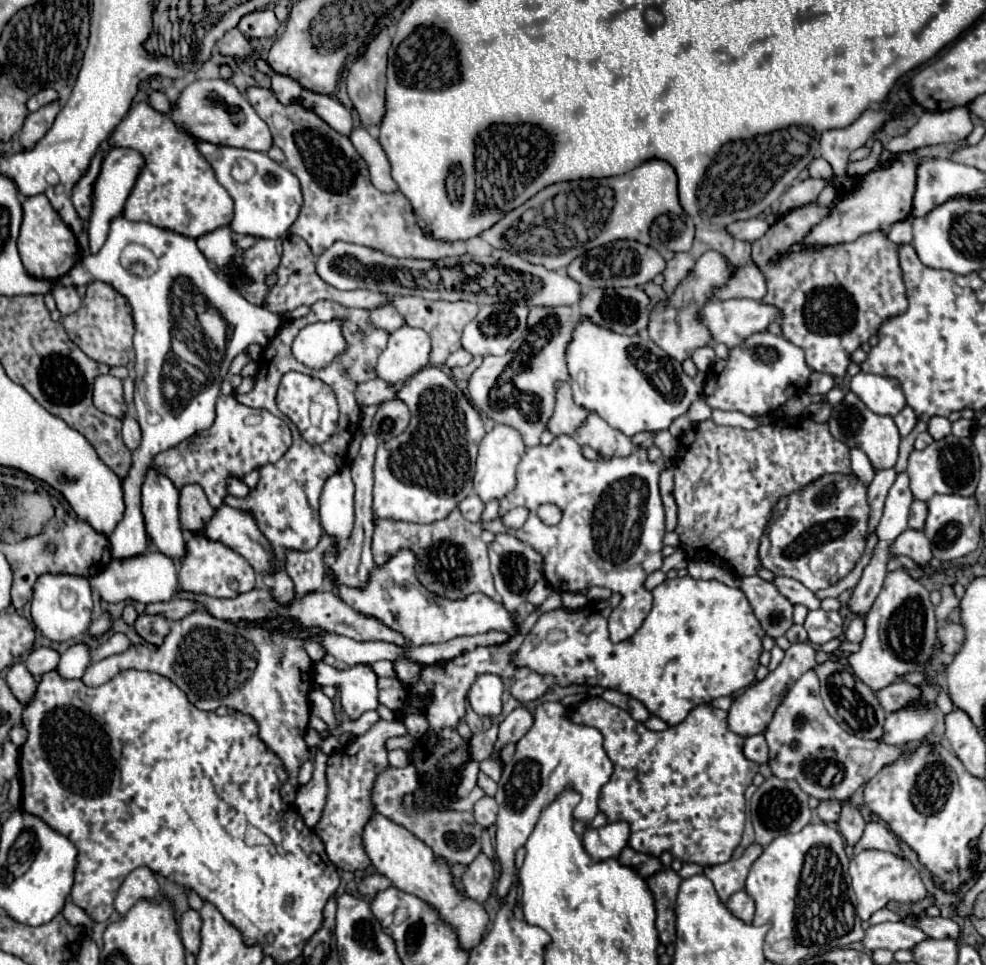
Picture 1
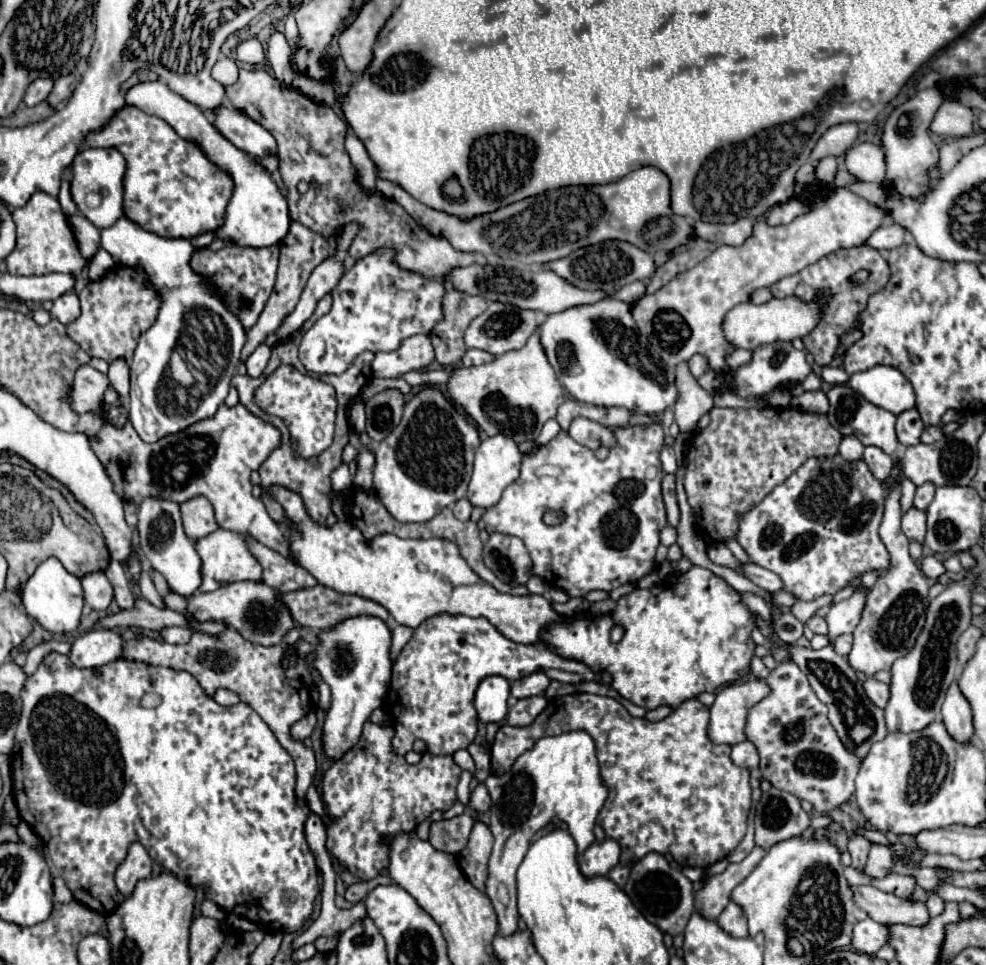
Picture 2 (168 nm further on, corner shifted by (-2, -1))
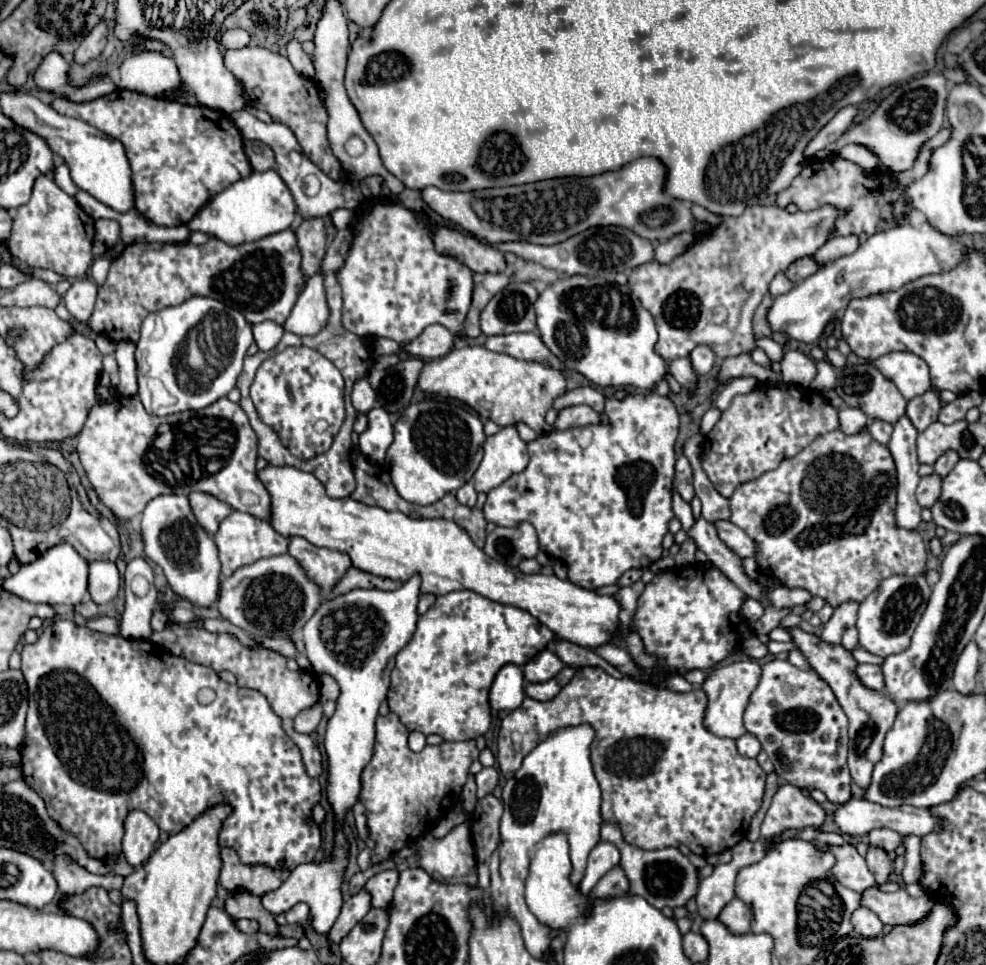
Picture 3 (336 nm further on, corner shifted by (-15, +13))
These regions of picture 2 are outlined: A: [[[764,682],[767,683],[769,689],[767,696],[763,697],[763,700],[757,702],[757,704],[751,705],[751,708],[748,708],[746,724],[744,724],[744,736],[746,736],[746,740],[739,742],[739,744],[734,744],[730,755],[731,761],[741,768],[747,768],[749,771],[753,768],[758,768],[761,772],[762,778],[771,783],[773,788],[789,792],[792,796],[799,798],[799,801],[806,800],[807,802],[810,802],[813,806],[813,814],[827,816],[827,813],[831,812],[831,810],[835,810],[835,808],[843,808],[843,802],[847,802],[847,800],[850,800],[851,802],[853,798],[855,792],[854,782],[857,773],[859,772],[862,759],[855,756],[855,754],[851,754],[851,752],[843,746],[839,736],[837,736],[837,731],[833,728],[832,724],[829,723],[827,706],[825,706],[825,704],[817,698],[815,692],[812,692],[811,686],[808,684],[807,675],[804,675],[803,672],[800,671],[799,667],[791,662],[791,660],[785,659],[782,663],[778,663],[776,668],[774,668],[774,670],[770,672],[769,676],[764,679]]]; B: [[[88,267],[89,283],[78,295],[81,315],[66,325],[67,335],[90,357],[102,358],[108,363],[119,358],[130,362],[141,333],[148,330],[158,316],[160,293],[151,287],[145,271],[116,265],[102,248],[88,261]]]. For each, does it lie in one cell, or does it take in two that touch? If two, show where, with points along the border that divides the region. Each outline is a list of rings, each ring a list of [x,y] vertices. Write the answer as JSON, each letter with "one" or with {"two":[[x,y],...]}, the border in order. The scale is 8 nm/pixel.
{"A":{"two":[[746,739],[754,745],[755,751],[758,754],[758,767]]},"B":{"two":[[116,266],[100,279],[89,281]]}}

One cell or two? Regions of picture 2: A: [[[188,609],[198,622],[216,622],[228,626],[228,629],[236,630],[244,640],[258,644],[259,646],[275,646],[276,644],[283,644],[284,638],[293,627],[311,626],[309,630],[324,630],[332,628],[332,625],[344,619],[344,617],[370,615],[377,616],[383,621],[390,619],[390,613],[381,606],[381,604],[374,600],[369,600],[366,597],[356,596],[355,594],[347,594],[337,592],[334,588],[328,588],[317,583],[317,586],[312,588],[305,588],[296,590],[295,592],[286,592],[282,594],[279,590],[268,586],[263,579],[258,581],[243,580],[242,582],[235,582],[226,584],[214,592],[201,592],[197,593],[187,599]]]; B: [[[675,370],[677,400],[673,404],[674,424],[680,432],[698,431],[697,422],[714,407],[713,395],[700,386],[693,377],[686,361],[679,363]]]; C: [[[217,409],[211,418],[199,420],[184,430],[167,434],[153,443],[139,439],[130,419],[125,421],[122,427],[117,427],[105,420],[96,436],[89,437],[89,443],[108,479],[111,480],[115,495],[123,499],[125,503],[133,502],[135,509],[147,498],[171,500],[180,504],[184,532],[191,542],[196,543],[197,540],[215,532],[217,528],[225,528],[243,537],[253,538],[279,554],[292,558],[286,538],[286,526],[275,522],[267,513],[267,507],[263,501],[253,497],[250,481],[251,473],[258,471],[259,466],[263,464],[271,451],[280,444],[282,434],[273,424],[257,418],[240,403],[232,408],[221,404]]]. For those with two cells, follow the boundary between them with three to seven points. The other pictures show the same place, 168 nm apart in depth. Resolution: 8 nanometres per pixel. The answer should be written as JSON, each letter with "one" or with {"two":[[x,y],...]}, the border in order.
{"A":{"two":[[281,593],[280,599],[297,625]]},"B":"one","C":{"two":[[180,505],[191,497],[202,495],[209,502],[215,521],[220,527]]}}

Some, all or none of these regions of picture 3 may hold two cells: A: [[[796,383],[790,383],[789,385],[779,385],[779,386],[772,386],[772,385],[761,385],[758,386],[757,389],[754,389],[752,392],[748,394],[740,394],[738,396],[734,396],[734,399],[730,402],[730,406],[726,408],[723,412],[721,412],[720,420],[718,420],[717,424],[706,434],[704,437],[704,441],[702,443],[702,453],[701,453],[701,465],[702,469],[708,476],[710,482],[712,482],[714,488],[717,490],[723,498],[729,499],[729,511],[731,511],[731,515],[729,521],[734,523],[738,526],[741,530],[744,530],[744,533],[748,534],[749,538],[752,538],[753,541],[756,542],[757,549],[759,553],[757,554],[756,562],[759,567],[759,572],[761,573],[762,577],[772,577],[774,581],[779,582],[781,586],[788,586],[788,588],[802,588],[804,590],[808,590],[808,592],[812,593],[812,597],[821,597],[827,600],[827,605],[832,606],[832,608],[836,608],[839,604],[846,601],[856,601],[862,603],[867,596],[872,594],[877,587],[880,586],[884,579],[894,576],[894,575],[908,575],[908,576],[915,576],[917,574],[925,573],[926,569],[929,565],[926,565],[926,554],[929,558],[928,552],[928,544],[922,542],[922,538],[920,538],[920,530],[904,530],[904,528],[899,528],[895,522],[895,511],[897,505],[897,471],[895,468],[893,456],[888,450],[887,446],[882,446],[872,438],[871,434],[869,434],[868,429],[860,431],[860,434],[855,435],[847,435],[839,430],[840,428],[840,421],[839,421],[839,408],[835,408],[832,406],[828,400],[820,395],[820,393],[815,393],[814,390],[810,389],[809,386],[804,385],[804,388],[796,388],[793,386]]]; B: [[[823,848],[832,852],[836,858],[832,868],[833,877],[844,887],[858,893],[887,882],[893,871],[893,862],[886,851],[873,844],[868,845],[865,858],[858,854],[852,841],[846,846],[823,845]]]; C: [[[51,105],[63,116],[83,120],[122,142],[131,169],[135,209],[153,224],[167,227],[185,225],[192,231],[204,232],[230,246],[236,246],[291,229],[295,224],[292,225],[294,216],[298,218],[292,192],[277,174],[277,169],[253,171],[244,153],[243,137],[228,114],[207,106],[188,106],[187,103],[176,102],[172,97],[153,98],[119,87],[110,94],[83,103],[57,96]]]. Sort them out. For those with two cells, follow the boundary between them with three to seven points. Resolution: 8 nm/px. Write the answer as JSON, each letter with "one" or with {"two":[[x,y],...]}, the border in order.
{"A":{"two":[[838,430],[818,435],[774,469],[743,482],[729,499]]},"B":{"two":[[865,858],[866,865],[875,877],[875,882],[878,885]]},"C":{"two":[[252,172],[222,189],[185,225]]}}

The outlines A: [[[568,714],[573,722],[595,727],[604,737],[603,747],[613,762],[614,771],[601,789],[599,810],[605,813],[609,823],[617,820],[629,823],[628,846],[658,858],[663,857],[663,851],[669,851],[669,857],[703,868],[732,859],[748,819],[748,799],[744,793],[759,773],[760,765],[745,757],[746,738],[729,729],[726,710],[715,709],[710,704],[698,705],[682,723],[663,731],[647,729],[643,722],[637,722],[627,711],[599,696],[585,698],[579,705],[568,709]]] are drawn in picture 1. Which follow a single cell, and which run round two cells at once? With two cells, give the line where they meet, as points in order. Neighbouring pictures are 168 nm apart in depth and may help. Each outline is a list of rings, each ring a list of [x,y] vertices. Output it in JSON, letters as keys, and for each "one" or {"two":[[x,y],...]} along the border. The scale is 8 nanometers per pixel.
{"A":"one"}

